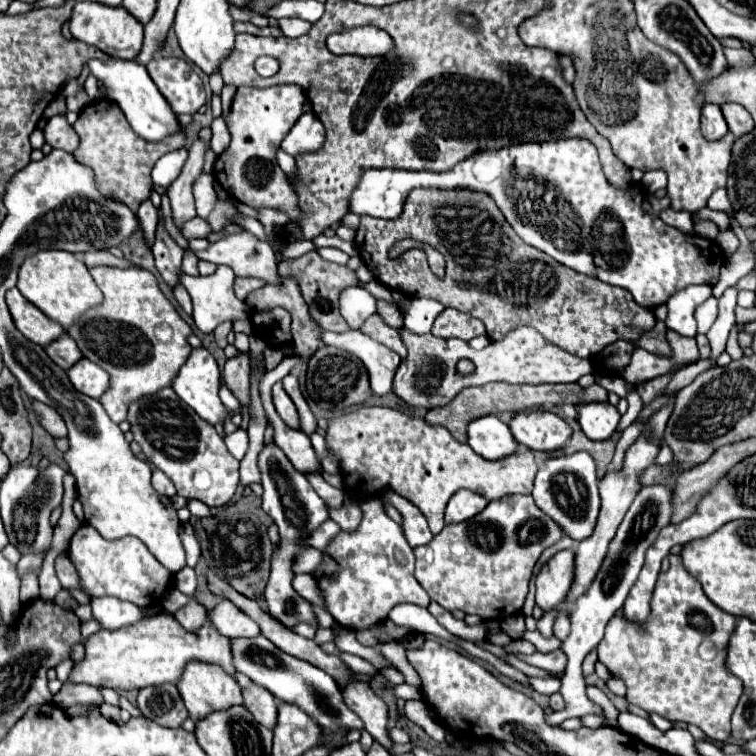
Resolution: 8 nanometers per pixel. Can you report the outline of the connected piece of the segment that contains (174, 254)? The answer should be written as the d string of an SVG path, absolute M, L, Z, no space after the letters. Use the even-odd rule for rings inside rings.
M159 207L159 227L155 233L155 241L153 241L153 255L155 255L155 265L161 273L161 277L173 287L175 283L179 283L177 275L181 273L181 259L183 259L183 249L171 239L171 235L167 233L165 225L163 225L163 215L161 215L161 207Z

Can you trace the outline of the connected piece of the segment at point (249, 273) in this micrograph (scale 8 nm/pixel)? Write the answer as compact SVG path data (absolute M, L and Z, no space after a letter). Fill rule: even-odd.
M249 231L227 235L221 241L211 243L207 251L197 253L197 257L217 265L229 265L237 277L255 277L263 279L267 285L281 285L275 251L269 243L259 241Z

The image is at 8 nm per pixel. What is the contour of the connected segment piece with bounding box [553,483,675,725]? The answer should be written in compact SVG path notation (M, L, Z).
M645 485L641 487L641 491L637 493L635 501L631 503L629 511L625 513L615 537L609 543L609 551L603 559L603 565L599 569L599 573L595 575L593 583L589 585L589 589L577 597L575 607L573 607L573 615L571 615L571 635L563 641L561 649L567 653L567 671L563 675L563 685L561 685L561 695L567 701L565 711L553 713L553 723L563 723L569 717L585 717L585 715L599 715L603 719L603 725L609 725L609 719L605 717L603 709L593 703L587 693L585 693L585 679L581 675L581 663L585 659L585 655L589 651L593 651L603 633L605 633L605 625L607 621L615 615L617 609L621 609L629 589L633 587L633 583L639 577L641 565L645 561L645 551L653 545L653 541L659 537L659 531L671 523L671 515L673 515L673 505L675 505L675 491L667 485Z

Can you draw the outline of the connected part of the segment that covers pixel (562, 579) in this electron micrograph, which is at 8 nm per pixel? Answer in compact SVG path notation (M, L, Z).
M563 549L555 553L537 575L535 603L547 613L565 601L575 581L575 553Z

